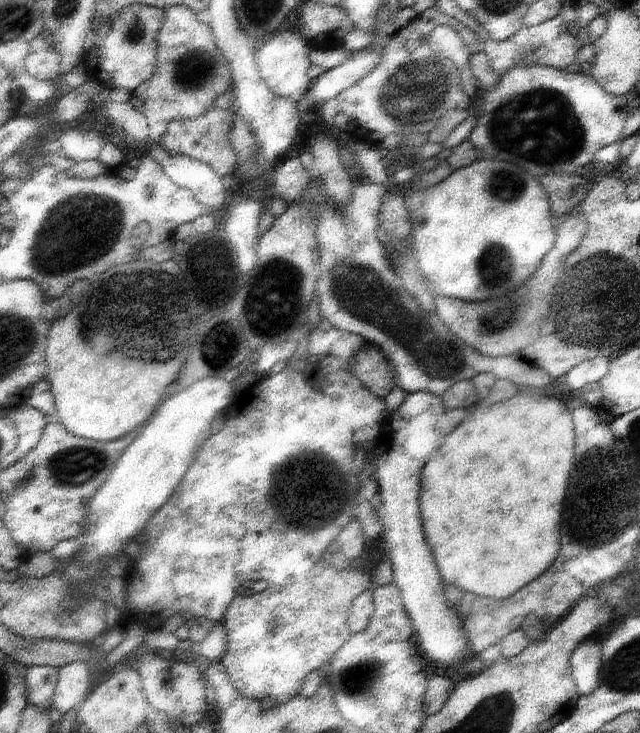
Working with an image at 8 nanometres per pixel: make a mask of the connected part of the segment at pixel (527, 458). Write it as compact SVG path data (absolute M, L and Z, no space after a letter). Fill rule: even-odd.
M519 392L509 402L485 406L483 400L469 410L469 416L449 434L443 436L441 444L433 454L427 458L425 468L421 470L421 490L419 490L419 506L421 506L421 524L425 532L425 542L429 544L429 550L435 558L435 564L439 568L439 574L443 578L443 584L453 584L461 588L463 592L471 592L475 596L487 596L495 600L505 600L513 594L517 594L523 586L537 580L545 570L553 566L553 562L559 556L561 550L561 506L565 498L565 488L569 486L569 474L575 458L575 426L573 426L573 414L567 410L567 406L555 398L547 396L531 396L529 392Z

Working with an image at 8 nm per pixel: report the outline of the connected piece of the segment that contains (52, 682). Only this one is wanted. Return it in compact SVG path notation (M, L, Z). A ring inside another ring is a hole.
M31 666L25 674L27 700L41 712L49 712L53 708L53 696L57 688L61 668L55 666Z

